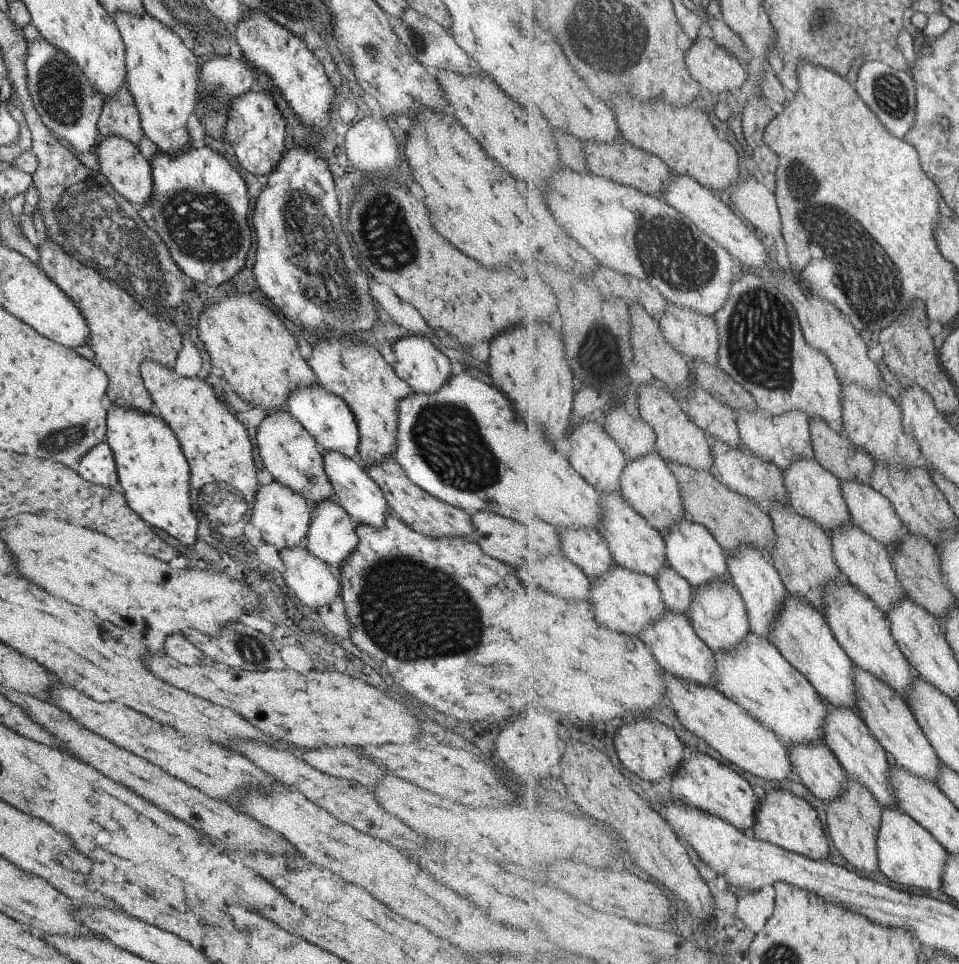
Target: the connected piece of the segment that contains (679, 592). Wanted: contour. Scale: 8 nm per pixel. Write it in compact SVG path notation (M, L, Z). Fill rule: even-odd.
M669 564L664 566L663 573L659 573L655 579L667 610L687 616L694 593L692 584Z

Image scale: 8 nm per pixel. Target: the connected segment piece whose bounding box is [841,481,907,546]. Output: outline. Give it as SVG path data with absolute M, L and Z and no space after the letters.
M861 481L841 482L841 486L845 502L852 514L853 524L859 525L865 532L884 543L885 546L900 543L907 528L897 514L894 504L884 494Z

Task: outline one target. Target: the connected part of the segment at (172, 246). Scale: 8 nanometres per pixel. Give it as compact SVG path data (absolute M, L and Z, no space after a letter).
M193 145L180 153L168 155L159 150L150 158L153 190L148 201L137 209L143 222L165 243L172 261L182 274L201 285L216 287L243 268L245 254L251 244L251 228L247 226L247 188L239 172L229 164L225 155L216 150Z

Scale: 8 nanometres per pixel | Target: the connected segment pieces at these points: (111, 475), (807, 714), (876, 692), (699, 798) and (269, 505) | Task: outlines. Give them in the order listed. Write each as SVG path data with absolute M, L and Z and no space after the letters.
M104 440L85 452L74 470L81 478L94 485L109 487L118 481L113 454Z
M751 632L744 644L732 653L714 652L716 658L715 688L744 706L753 717L773 729L787 745L821 743L828 716L827 702L813 683L767 637Z
M856 666L856 706L857 712L864 718L870 731L877 737L889 756L893 755L900 767L910 770L910 773L932 780L940 781L941 759L932 742L924 733L921 725L914 717L913 711L899 693L885 681L874 674Z
M688 751L680 769L670 782L671 797L685 805L701 809L717 818L731 823L739 830L749 830L756 825L756 814L761 796L751 788L751 784L729 764L715 760L703 752Z
M280 482L261 485L254 494L251 523L258 528L261 539L276 550L303 544L310 521L311 507L301 494L293 492Z

